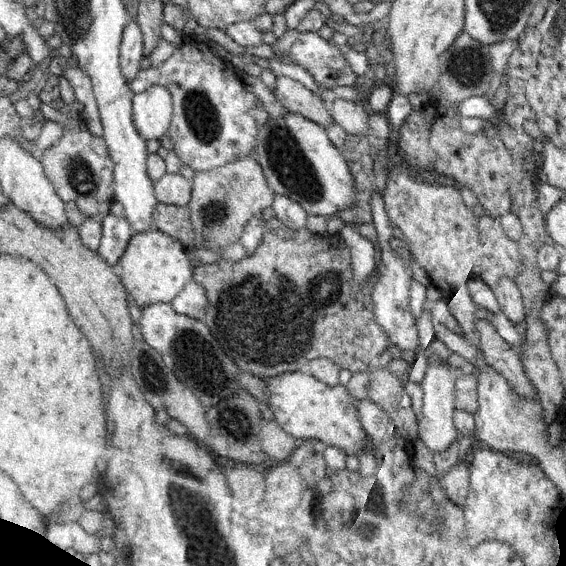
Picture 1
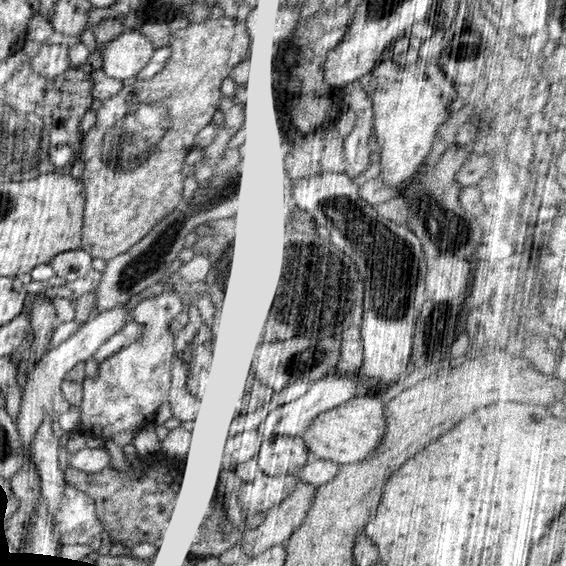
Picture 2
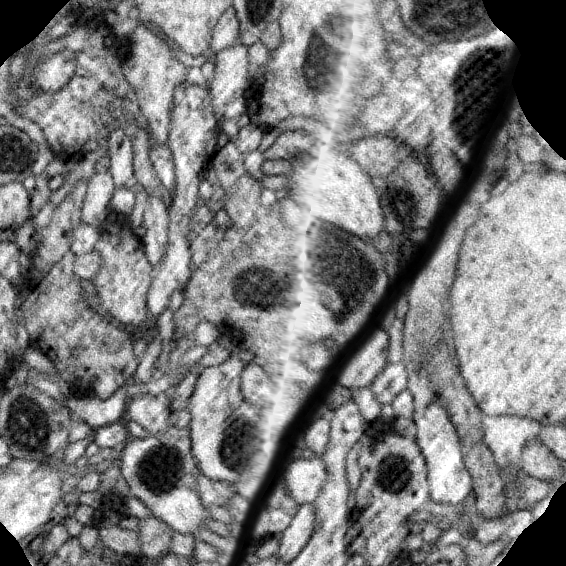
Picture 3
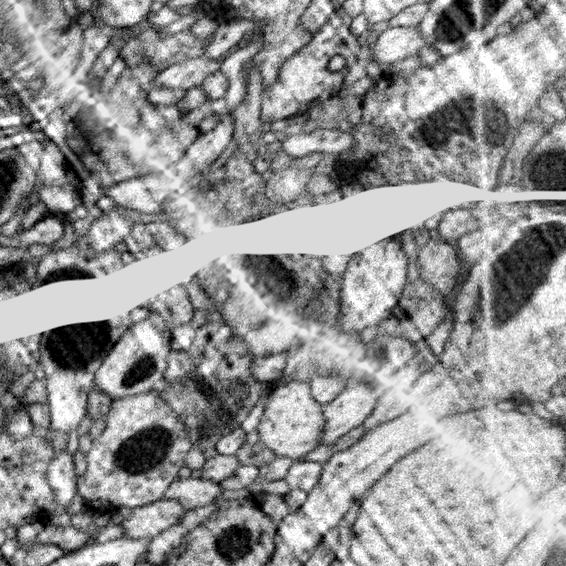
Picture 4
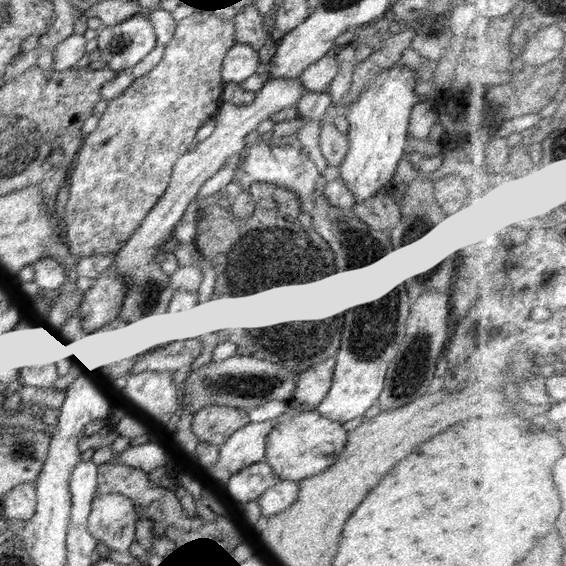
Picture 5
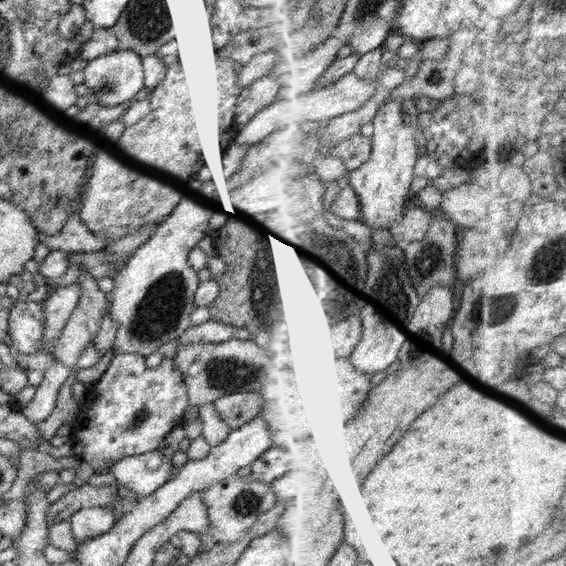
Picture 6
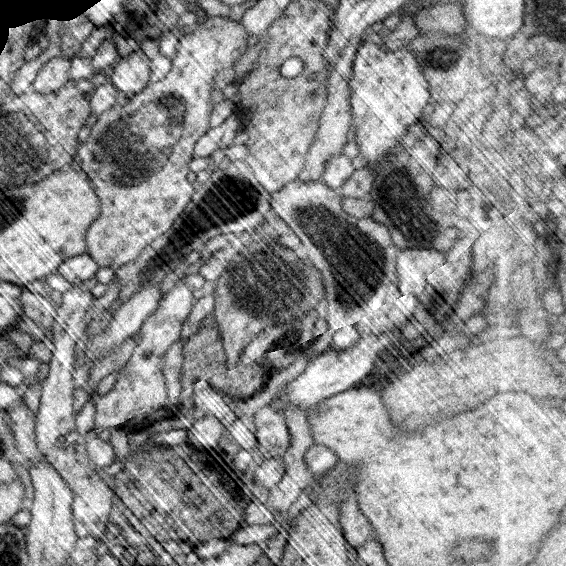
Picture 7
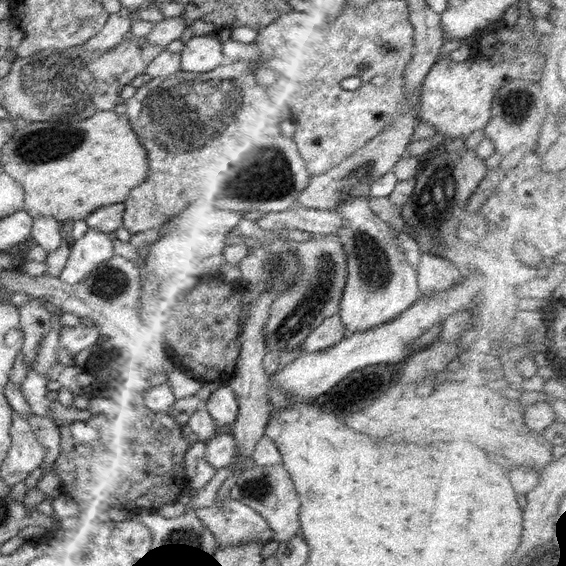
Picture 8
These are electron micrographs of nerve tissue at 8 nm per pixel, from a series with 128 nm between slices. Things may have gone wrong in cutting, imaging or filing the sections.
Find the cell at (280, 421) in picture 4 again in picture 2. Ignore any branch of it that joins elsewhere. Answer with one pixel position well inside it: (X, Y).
(348, 433)

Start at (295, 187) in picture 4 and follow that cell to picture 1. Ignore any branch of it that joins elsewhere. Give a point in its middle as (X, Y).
(383, 390)

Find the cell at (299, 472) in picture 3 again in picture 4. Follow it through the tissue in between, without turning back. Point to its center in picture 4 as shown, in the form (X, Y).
(194, 493)

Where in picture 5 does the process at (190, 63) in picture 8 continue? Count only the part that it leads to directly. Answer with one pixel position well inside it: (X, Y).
(124, 46)

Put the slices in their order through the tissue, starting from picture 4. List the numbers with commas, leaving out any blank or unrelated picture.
4, 3, 1, 6, 5, 2, 7, 8

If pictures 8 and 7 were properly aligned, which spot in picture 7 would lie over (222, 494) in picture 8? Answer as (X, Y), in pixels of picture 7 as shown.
(288, 504)

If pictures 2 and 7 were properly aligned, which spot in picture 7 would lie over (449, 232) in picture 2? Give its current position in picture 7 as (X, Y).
(423, 235)

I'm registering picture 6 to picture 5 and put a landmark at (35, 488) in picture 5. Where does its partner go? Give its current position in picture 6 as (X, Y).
(13, 495)

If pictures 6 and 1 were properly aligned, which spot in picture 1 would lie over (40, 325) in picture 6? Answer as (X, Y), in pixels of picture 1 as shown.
(328, 68)

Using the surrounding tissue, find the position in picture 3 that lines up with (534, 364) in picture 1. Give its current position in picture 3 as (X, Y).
(109, 101)

